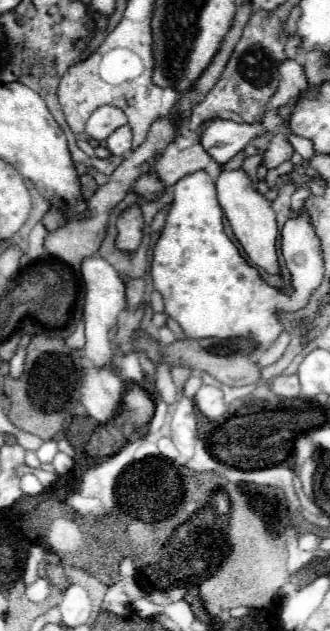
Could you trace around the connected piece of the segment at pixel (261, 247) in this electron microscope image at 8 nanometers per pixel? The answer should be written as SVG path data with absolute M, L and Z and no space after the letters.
M238 168L238 170L222 170L216 178L216 192L218 192L218 202L224 210L224 216L228 218L236 238L244 246L250 262L258 268L266 268L270 274L278 272L278 258L276 258L276 236L278 236L278 226L276 226L276 214L270 206L270 202L260 194L254 186L250 176Z

